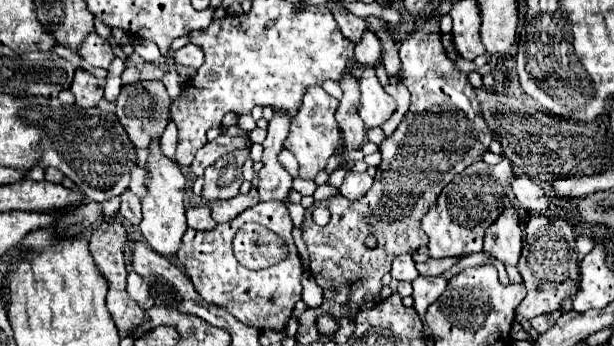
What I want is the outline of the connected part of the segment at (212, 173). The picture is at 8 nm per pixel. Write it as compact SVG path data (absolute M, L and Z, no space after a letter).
M231 152L231 156L223 156L219 164L213 164L211 168L205 170L203 178L203 198L213 202L213 200L229 200L239 194L239 186L243 182L241 166L249 158L247 152Z

